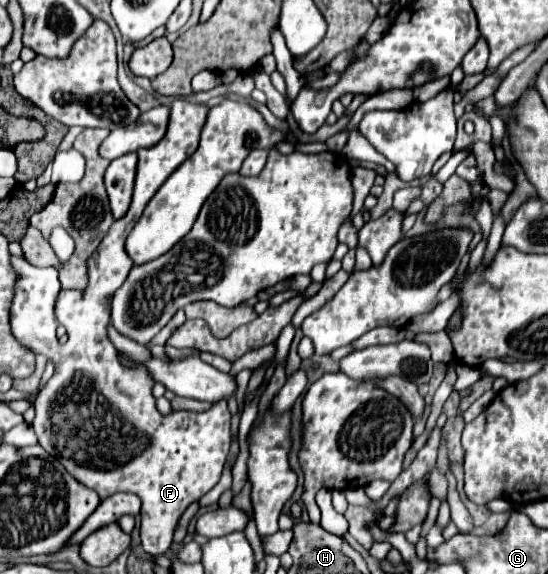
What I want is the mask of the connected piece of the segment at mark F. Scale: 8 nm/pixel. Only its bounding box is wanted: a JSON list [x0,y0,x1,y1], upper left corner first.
[33,99,231,555]

